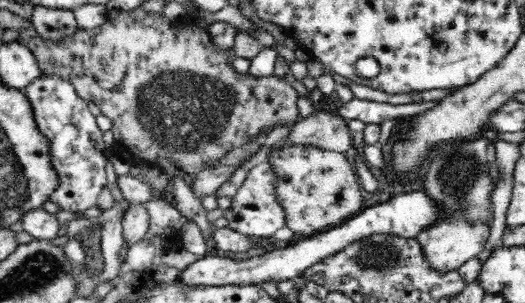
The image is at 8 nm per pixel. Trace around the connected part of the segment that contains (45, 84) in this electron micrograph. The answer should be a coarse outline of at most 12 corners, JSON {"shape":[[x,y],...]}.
{"shape":[[70,81],[23,88],[73,213],[106,187],[103,130]]}

